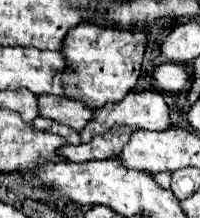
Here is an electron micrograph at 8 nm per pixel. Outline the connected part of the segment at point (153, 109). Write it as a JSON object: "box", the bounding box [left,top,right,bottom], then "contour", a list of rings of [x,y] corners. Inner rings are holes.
{"box":[80,90,170,142],"contour":[[[142,90],[130,92],[124,100],[106,104],[104,108],[94,110],[90,124],[80,132],[82,142],[90,142],[94,136],[108,132],[114,126],[128,126],[132,130],[168,130],[170,116],[168,104],[160,92]]]}

